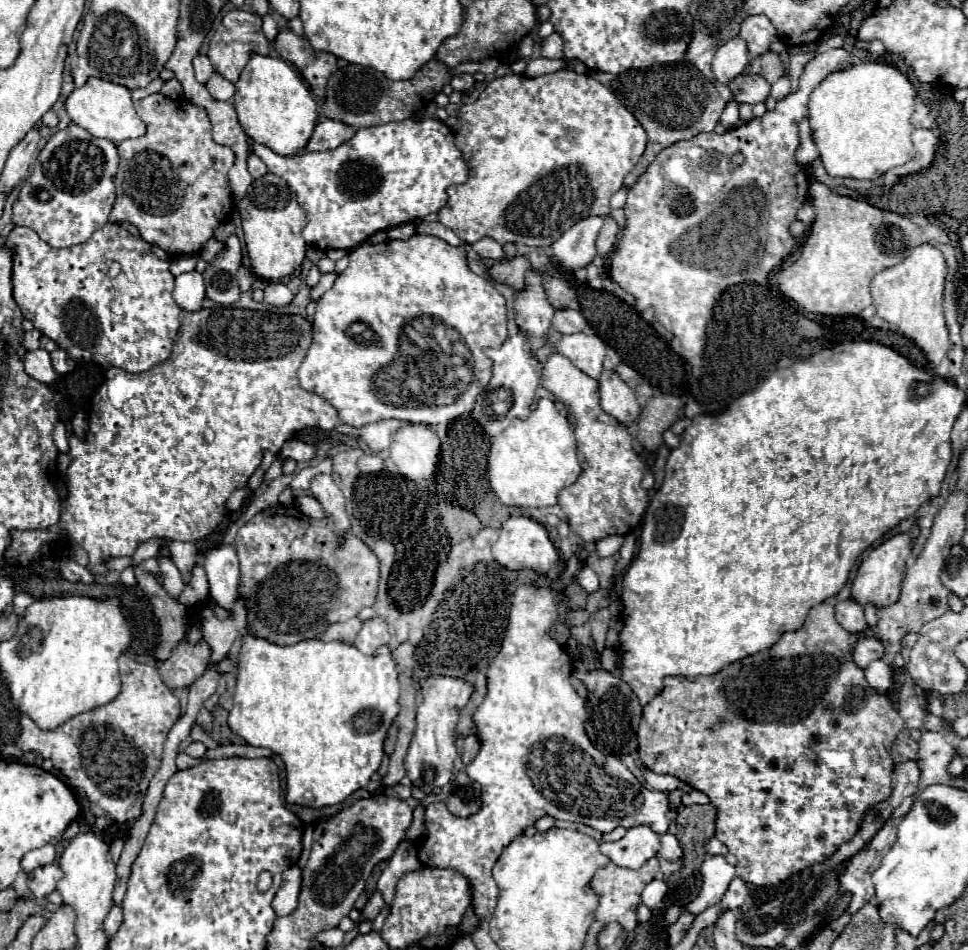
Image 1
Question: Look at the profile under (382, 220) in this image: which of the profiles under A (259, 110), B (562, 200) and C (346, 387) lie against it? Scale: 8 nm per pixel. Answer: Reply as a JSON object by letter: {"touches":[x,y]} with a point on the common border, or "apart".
{"A":{"touches":[271,148]},"B":{"touches":[461,182]},"C":{"touches":[359,244]}}

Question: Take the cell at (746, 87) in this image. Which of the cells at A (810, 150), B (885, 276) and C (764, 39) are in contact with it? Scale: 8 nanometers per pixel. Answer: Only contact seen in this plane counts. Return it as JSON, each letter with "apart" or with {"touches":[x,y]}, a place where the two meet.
{"A":"apart","B":"apart","C":"apart"}

